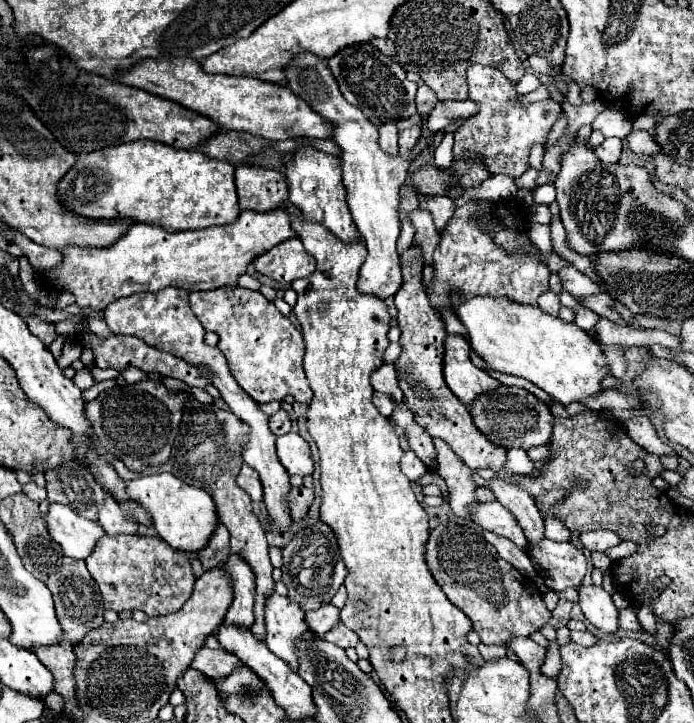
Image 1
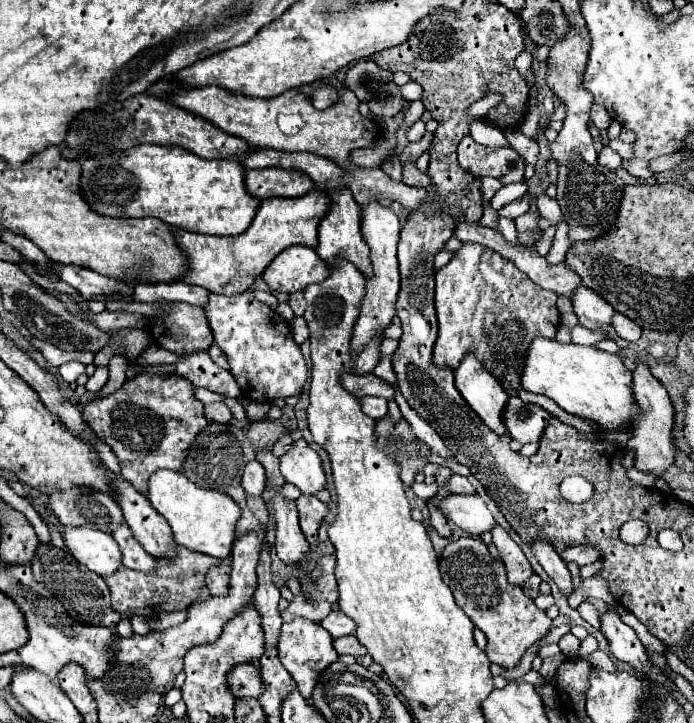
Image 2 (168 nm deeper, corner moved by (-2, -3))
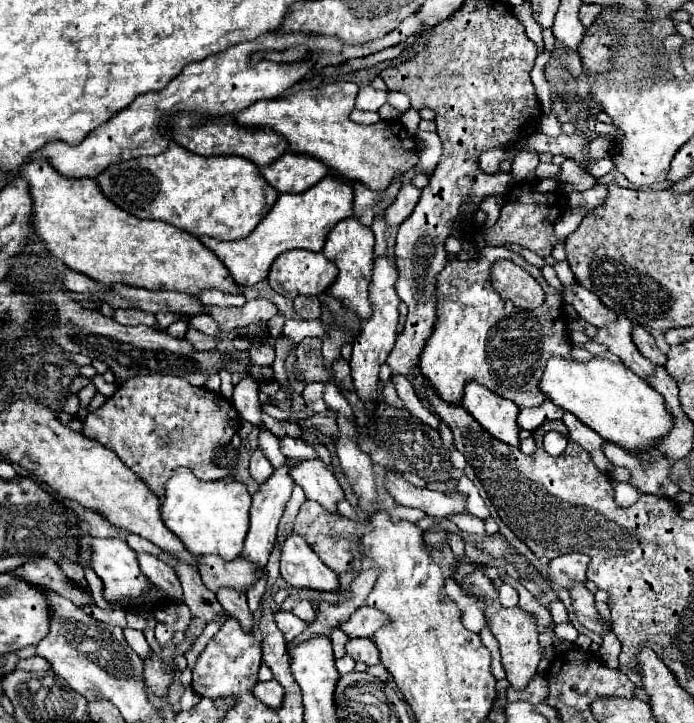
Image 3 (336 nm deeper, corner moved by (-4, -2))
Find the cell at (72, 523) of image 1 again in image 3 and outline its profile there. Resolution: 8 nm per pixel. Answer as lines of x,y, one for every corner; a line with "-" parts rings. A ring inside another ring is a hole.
92,538
90,568
102,580
106,600
132,598
150,586
148,578
140,574
136,552
122,538

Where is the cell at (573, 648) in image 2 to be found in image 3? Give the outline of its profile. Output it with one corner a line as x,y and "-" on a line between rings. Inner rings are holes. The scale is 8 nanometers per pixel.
570,622
556,624
554,634
556,634
560,640
566,640
566,642
574,642
574,640
578,638
578,630
576,630
576,628
574,628

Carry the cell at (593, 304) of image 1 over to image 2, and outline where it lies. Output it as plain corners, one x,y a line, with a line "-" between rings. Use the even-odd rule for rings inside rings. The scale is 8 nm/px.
622,313
614,315
612,325
614,325
618,337
622,337
622,339
626,339
630,343
636,343
640,339
640,335
642,335
642,329
634,321
630,321
626,315
622,315

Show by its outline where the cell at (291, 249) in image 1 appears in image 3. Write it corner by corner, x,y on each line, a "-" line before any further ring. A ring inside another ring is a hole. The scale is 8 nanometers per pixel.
288,250
272,264
268,282
274,292
286,298
314,296
326,292
336,274
338,268
322,252

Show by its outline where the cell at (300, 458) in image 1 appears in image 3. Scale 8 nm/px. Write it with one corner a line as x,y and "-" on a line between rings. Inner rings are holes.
320,458
302,460
290,466
290,476
304,488
308,500
316,500
322,506
328,506
330,512
336,512
336,504
344,498
344,492
334,474

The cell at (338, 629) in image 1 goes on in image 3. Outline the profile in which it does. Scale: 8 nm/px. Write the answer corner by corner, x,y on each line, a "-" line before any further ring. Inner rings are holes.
350,638
346,642
346,654
366,666
378,664
378,650
370,638

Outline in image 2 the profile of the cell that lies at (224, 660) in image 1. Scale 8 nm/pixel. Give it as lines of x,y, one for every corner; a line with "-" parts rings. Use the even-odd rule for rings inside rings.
236,665
228,675
228,685
234,697
254,697
258,699
264,693
264,681
260,669
254,665

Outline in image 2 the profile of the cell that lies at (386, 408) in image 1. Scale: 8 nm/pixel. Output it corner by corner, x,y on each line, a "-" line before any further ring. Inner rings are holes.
360,397
360,407
362,411
372,417
372,419
382,419
386,413
388,413
388,403
386,399
380,399
380,397

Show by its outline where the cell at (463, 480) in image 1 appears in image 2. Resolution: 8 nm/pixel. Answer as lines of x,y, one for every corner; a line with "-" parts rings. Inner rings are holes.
396,389
396,403
398,403
400,411
402,411
402,417
412,425
414,435
416,435
420,441
424,441
424,443
426,443
432,451
436,451
440,457
444,457
444,459
454,459
454,455
446,449
446,445
444,445
444,441
440,439
440,435
430,427
430,423
428,423
426,419
422,419
416,411
412,411
412,407
408,407
406,399
400,395
398,389

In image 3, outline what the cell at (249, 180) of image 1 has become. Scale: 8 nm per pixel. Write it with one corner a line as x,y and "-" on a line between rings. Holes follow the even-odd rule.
286,152
272,164
262,166
258,170
262,178
278,192
298,194
320,182
326,176
328,166
306,154

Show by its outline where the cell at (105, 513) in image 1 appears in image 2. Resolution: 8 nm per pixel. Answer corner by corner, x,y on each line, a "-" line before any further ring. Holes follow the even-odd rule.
120,525
112,533
112,537
120,545
126,567
136,571
156,571
156,559
142,549
142,545
132,537
132,531
126,525

